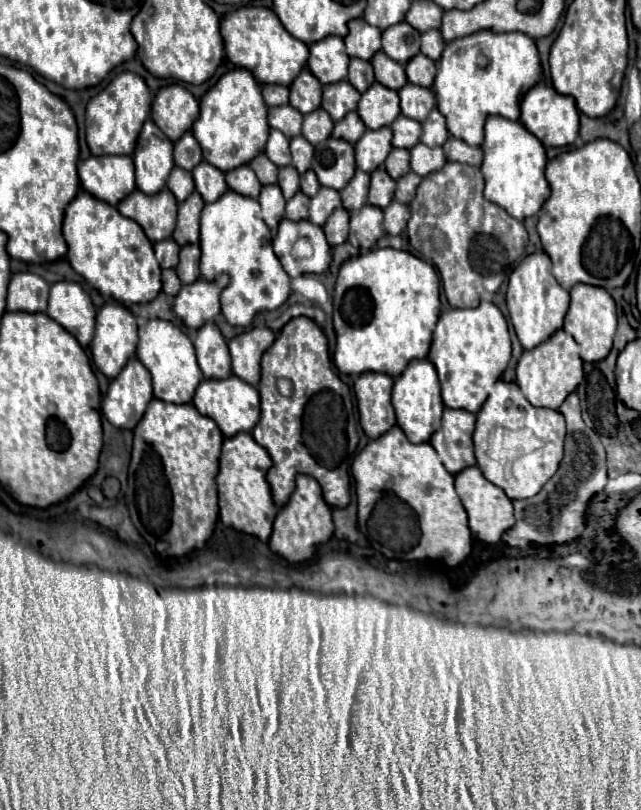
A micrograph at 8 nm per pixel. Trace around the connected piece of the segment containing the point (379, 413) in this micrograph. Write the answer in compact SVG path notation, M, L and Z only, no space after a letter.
M365 372L355 384L359 424L369 438L379 438L395 426L395 412L391 403L393 378L387 374Z

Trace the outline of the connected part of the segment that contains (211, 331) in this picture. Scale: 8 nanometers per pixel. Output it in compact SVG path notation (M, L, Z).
M207 322L197 330L193 340L199 368L207 380L223 380L231 376L231 356L227 342L213 322Z

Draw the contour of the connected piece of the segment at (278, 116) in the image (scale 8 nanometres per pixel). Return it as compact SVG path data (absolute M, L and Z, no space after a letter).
M285 104L279 108L269 108L269 126L283 132L287 138L295 138L301 134L303 114L293 106Z

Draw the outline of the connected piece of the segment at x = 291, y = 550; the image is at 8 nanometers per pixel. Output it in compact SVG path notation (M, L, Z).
M299 474L297 476L297 488L291 494L289 502L279 510L275 522L273 522L273 534L269 540L271 552L279 554L287 562L303 562L313 558L315 548L323 542L327 542L333 536L333 520L331 520L331 508L321 496L319 482L311 476Z

